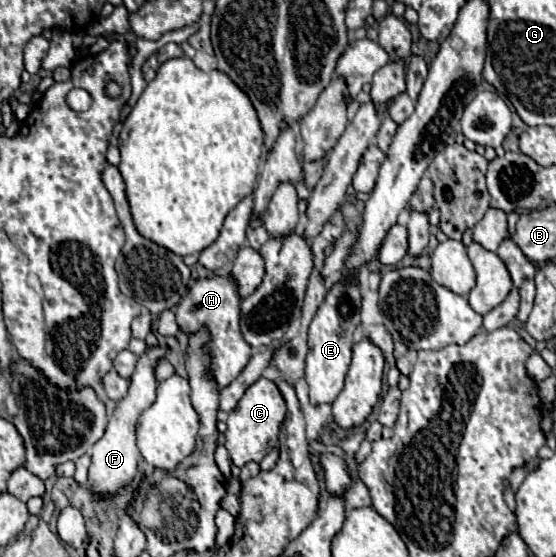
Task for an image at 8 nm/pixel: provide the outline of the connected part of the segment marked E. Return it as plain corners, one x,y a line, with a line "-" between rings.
337,281
333,289
327,293
323,305
319,307
311,327
309,327
309,353
305,365
305,379
309,383
309,401
311,405
333,403
345,385
345,375
351,363
351,347
353,347
353,331
359,325
359,309
361,309
361,293
357,283
345,285

